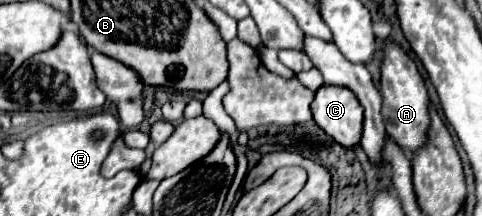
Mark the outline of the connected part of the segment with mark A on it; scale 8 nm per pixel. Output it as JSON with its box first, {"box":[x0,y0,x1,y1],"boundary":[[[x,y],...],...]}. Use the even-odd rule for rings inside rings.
{"box":[377,40,429,152],"boundary":[[[377,40],[377,48],[383,52],[381,62],[381,96],[383,96],[383,122],[387,134],[405,150],[415,152],[427,140],[427,126],[429,126],[429,94],[425,90],[423,78],[409,58],[409,54],[401,48],[399,42],[385,42]]]}

